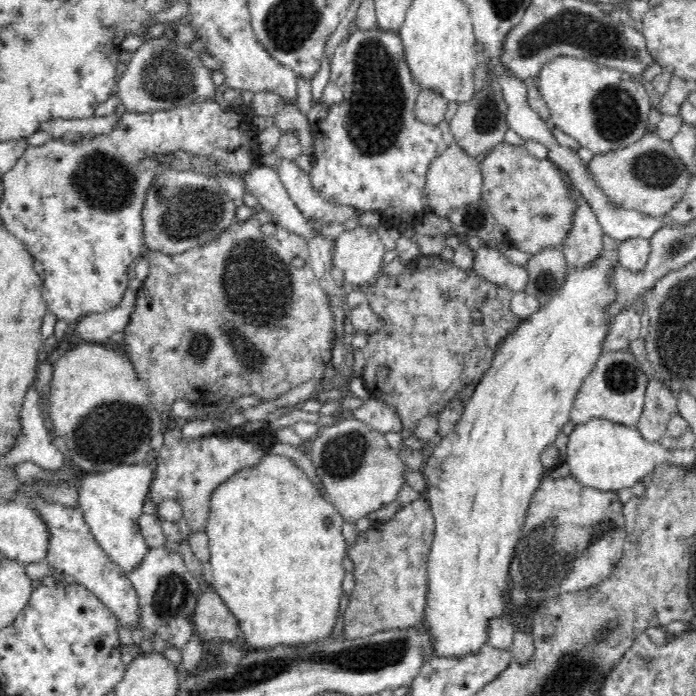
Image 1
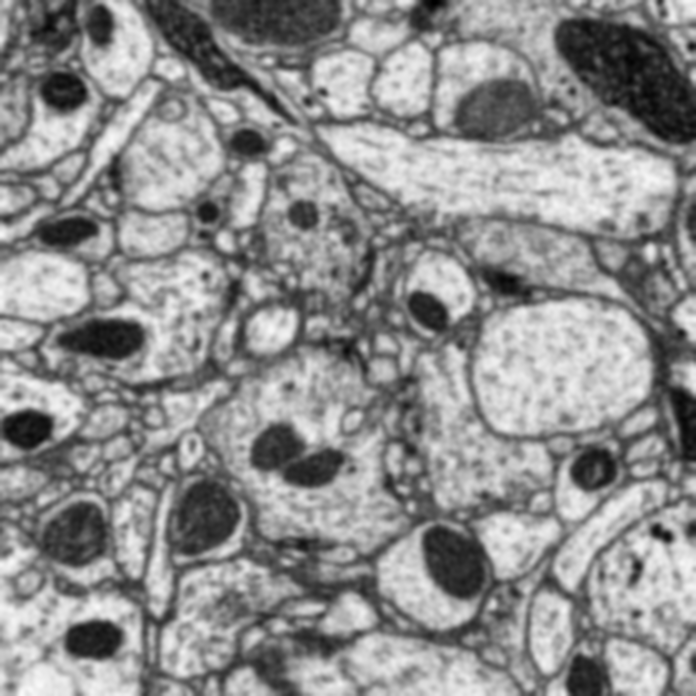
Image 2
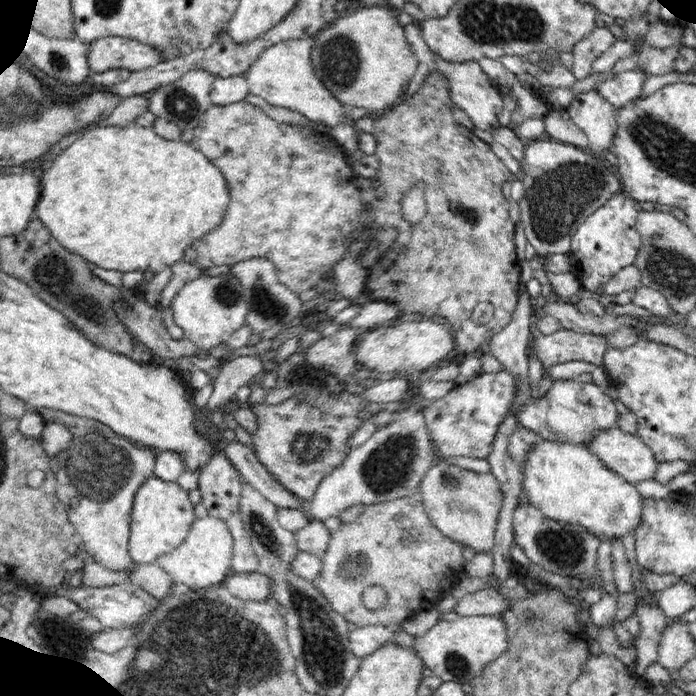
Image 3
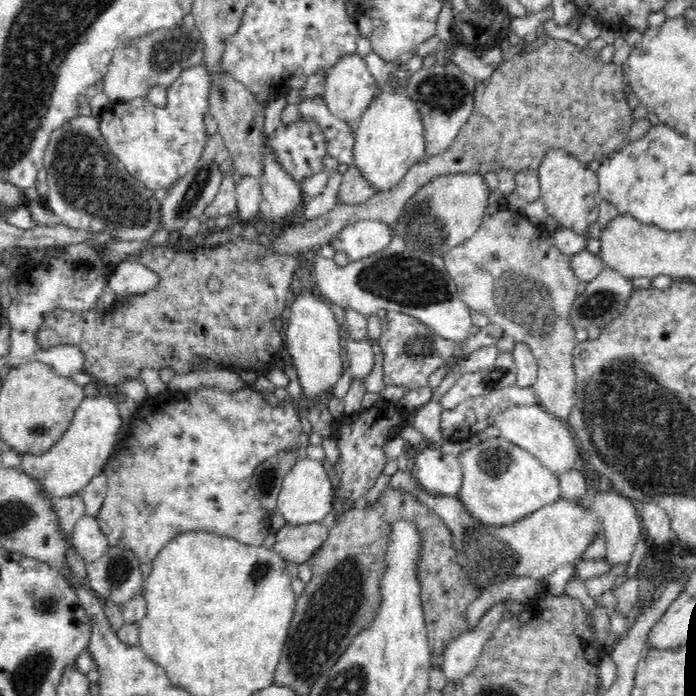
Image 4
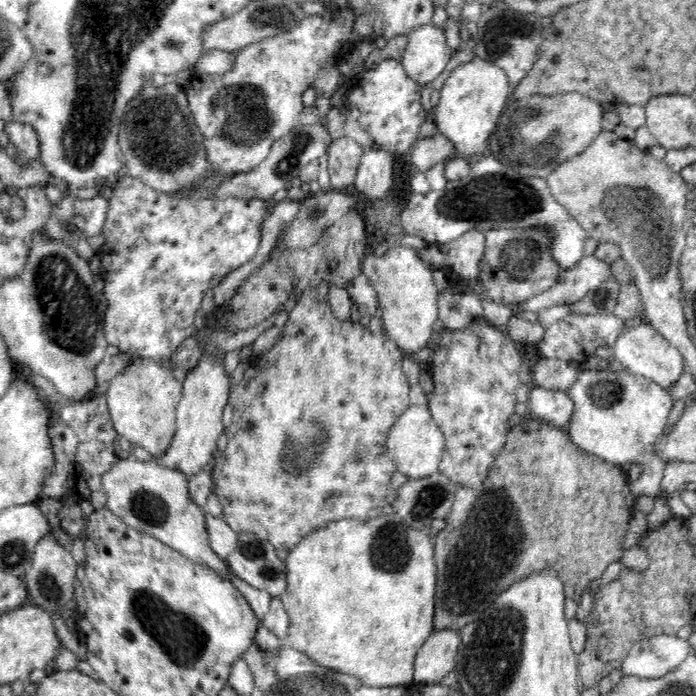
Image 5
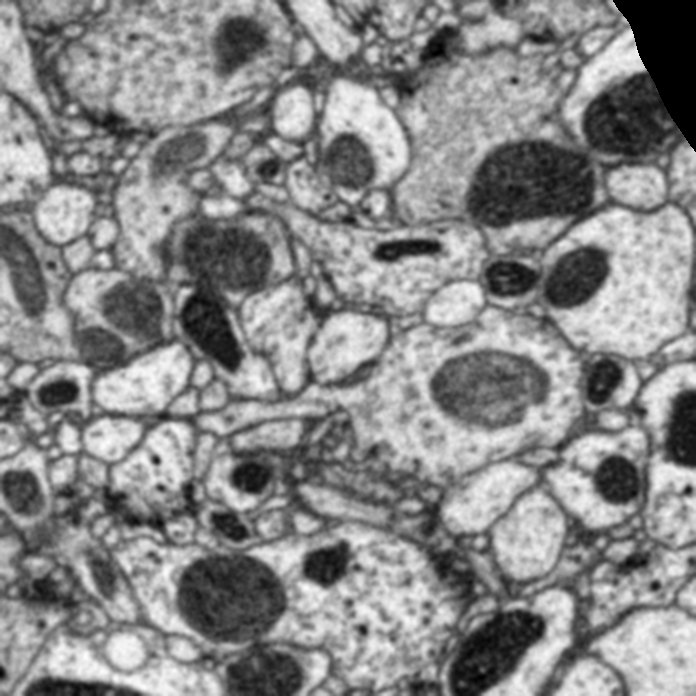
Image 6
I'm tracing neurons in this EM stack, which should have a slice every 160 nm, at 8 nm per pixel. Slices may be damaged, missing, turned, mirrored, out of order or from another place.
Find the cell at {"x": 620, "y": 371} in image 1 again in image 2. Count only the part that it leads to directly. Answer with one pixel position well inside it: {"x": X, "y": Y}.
{"x": 339, "y": 79}

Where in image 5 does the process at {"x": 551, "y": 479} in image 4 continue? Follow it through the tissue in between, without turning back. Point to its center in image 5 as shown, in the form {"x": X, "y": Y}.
{"x": 617, "y": 415}

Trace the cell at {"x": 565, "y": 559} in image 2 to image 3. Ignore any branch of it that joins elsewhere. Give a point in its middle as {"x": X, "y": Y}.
{"x": 101, "y": 54}

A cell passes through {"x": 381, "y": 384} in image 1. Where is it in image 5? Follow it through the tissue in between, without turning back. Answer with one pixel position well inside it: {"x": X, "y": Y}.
{"x": 519, "y": 264}

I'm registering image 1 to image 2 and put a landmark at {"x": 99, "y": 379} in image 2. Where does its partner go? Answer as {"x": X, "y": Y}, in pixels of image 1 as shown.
{"x": 329, "y": 102}

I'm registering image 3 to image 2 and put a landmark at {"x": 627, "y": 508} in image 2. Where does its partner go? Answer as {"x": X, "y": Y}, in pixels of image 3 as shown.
{"x": 155, "y": 50}

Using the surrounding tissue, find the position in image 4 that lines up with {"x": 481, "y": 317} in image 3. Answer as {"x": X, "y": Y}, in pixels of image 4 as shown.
{"x": 272, "y": 262}

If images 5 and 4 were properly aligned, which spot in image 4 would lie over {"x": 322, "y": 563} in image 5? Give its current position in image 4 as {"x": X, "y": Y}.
{"x": 188, "y": 580}

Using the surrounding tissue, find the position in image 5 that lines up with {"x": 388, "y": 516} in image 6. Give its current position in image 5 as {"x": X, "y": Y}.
{"x": 249, "y": 287}

